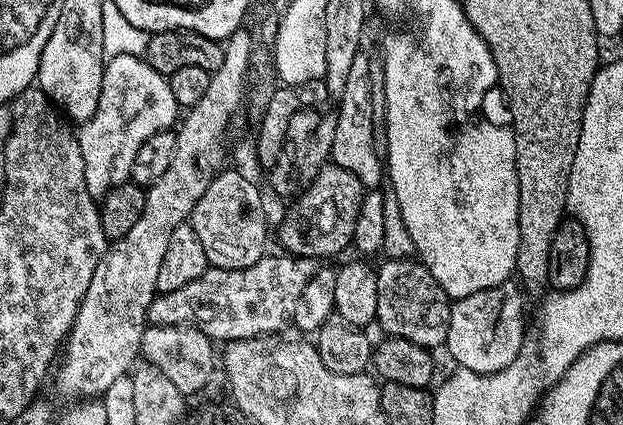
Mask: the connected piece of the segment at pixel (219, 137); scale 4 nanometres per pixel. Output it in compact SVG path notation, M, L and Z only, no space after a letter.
M239 29L236 34L225 40L222 48L224 61L220 61L220 69L212 72L204 97L185 112L177 128L176 153L172 153L172 165L168 165L167 171L160 176L160 181L145 188L146 200L144 213L140 213L140 221L136 221L136 225L132 225L132 230L124 233L124 237L113 240L107 246L100 265L96 265L96 273L92 273L92 281L88 281L88 289L84 293L70 334L64 340L64 350L57 364L58 376L54 379L55 389L60 394L74 399L70 401L81 399L90 401L102 396L108 389L108 385L116 381L116 377L124 377L135 366L142 349L142 335L148 326L146 314L156 294L156 277L160 275L164 253L168 253L168 241L172 239L172 233L176 228L189 220L196 201L204 197L215 175L223 170L222 158L225 157L226 151L222 146L226 143L226 130L229 129L238 106L242 107L244 103L244 90L247 88L249 73L248 49L249 30Z

